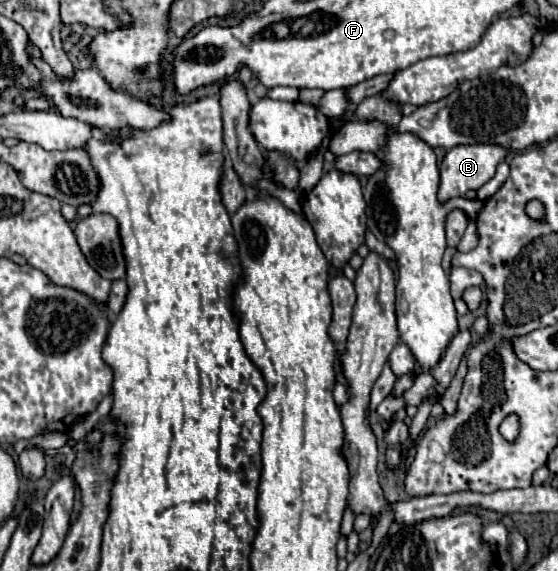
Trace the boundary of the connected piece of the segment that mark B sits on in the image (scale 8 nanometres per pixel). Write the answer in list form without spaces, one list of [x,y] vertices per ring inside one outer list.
[[[472,144],[472,146],[456,146],[452,148],[442,164],[440,164],[440,190],[438,190],[438,200],[448,202],[452,198],[464,196],[468,190],[478,190],[482,188],[496,172],[496,166],[500,160],[506,158],[506,150],[496,146],[496,144]]]

